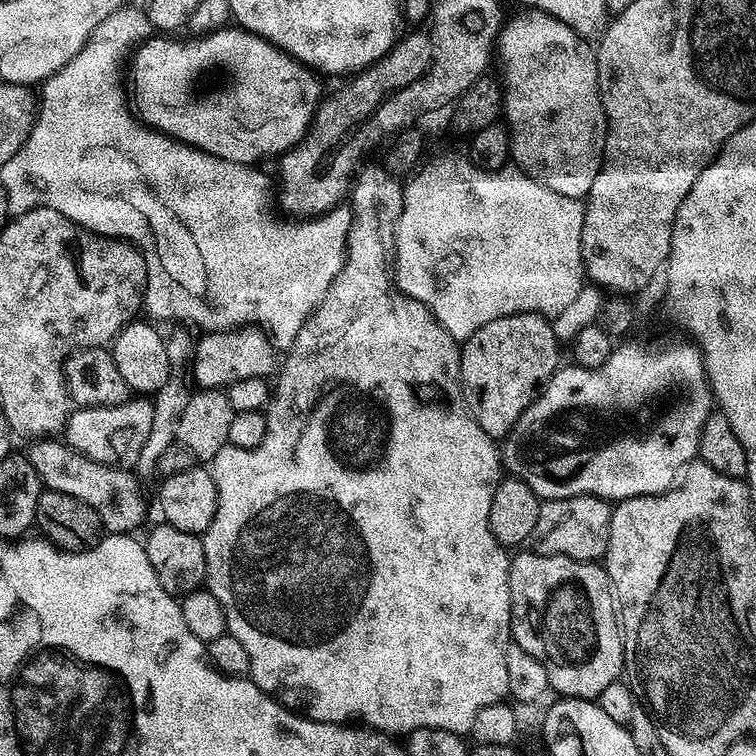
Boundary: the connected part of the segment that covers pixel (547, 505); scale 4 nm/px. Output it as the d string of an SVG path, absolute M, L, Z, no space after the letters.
M571 496L543 501L538 510L538 523L532 531L531 551L540 556L569 556L575 560L599 561L610 542L612 510L613 505L601 496Z

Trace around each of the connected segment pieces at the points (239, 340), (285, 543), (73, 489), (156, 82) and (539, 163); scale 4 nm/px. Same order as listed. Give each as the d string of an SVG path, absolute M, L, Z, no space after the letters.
M259 326L229 328L226 332L209 332L196 342L196 359L192 361L192 375L200 388L223 389L242 378L268 378L277 371L278 349L269 333Z
M379 163L368 164L357 171L354 183L350 188L350 201L352 200L352 225L348 228L348 253L343 253L342 263L332 285L327 294L322 298L322 302L312 311L311 316L305 320L302 330L294 338L291 348L287 349L285 358L278 368L278 375L274 380L274 391L266 405L266 436L262 442L253 448L234 448L226 446L218 450L218 454L210 461L210 471L214 478L216 487L216 513L210 522L207 532L203 533L202 539L206 550L206 588L222 602L222 610L226 614L227 635L238 638L242 642L242 647L246 649L246 654L250 657L248 676L254 683L285 708L293 710L302 709L303 715L309 720L326 722L327 724L343 724L345 722L356 722L361 716L363 723L367 727L375 728L378 732L385 734L407 734L416 728L441 728L451 732L468 734L472 731L474 717L478 710L483 710L485 706L499 704L508 696L508 683L506 682L506 646L510 642L512 635L512 603L510 602L510 578L508 577L508 566L510 563L509 553L494 538L490 530L490 502L494 502L494 490L498 487L502 479L502 456L498 451L498 444L493 437L478 426L478 422L468 411L468 406L464 402L464 394L460 387L460 344L450 335L442 325L436 321L434 314L423 304L414 298L410 298L401 292L394 283L394 260L393 253L396 250L396 223L402 214L404 205L404 190L399 179L388 173Z
M40 438L29 444L32 445L26 449L27 458L47 491L70 494L70 498L86 502L86 506L98 514L105 533L132 534L137 531L135 528L143 522L148 508L144 505L141 481L127 467L94 462L60 438Z
M227 26L219 32L205 35L203 38L188 40L185 44L180 40L172 40L176 38L156 39L149 38L139 45L134 54L136 62L132 66L132 78L136 82L136 100L140 103L138 112L149 128L155 128L156 131L163 132L165 136L171 136L172 139L179 140L181 144L189 144L191 148L201 148L203 152L209 152L211 156L226 158L226 162L238 162L239 164L253 166L259 165L261 163L259 160L264 160L267 156L273 156L273 158L283 156L308 131L308 126L312 123L312 117L316 115L316 105L322 99L320 84L315 80L317 77L309 69L305 68L299 60L294 59L293 56L287 56L280 49L275 48L273 44L263 40L261 36L246 32L239 26Z
M527 10L521 16L516 16L512 21L505 23L501 27L498 43L495 45L494 52L504 63L504 80L502 79L502 120L508 130L510 141L510 156L514 161L515 167L519 171L525 172L530 178L534 178L539 184L545 184L550 190L558 194L566 194L566 198L575 200L587 197L590 186L594 186L594 178L598 174L600 164L604 160L604 143L608 133L608 119L604 113L604 107L600 101L600 87L598 86L598 66L596 65L596 54L593 45L588 45L589 41L580 36L573 28L566 26L558 18L554 18L548 12L539 10Z

